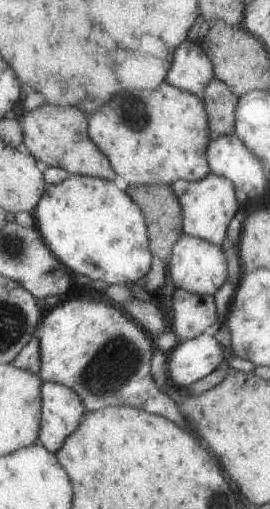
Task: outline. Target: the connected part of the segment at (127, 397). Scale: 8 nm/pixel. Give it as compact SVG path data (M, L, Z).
M73 298L57 308L54 306L43 316L38 332L41 361L38 376L43 382L56 382L74 390L81 397L87 412L125 405L162 416L189 430L189 422L185 420L184 414L181 414L177 404L167 393L163 394L159 390L151 375L151 358L157 349L155 341L149 336L149 332L124 312L123 308L117 308L109 302Z

